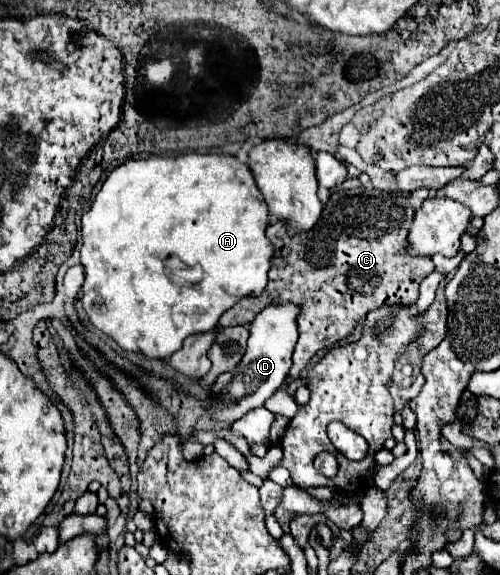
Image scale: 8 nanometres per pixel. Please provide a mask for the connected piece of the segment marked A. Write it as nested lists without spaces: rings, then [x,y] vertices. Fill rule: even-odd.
[[[183,154],[177,158],[171,156],[149,156],[149,158],[137,158],[127,160],[121,166],[117,166],[107,180],[103,182],[101,190],[97,192],[97,198],[89,212],[81,218],[81,234],[83,234],[83,248],[81,248],[81,264],[85,268],[85,282],[83,282],[83,308],[91,320],[91,324],[107,334],[111,340],[115,340],[123,350],[127,352],[139,352],[145,358],[151,360],[169,360],[173,352],[177,352],[187,336],[211,332],[217,326],[217,320],[223,312],[227,312],[239,298],[243,296],[259,296],[263,288],[267,286],[267,272],[269,272],[269,260],[271,260],[271,244],[265,238],[265,228],[269,224],[269,212],[267,204],[263,204],[263,196],[259,196],[259,188],[255,188],[255,180],[249,172],[249,168],[233,156],[225,154]],[[165,260],[170,260],[175,268],[190,268],[199,263],[203,266],[203,280],[197,286],[187,286],[181,280],[171,280],[165,274]]]

